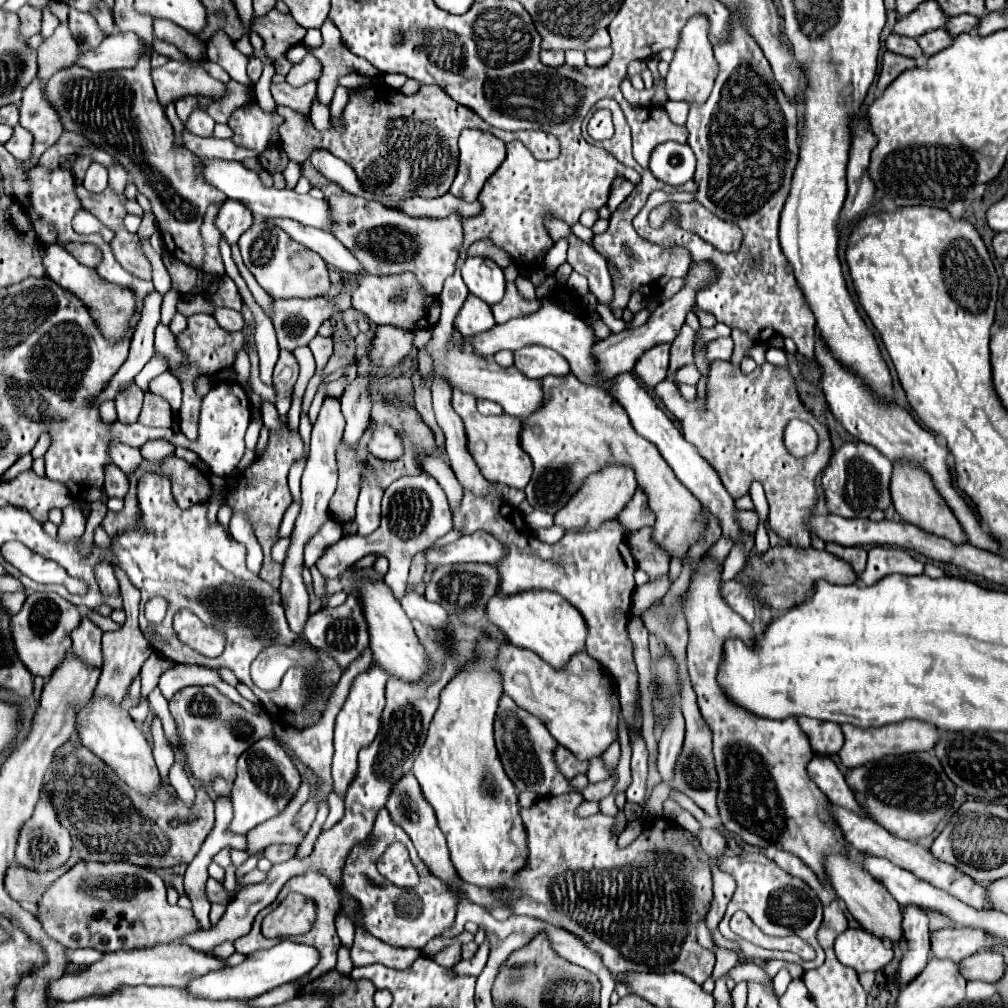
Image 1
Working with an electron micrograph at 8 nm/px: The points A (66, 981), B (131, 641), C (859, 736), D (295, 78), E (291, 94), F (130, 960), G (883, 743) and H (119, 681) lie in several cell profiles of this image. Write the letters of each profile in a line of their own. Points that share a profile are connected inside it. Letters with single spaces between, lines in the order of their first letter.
A F
B H
C G
D
E

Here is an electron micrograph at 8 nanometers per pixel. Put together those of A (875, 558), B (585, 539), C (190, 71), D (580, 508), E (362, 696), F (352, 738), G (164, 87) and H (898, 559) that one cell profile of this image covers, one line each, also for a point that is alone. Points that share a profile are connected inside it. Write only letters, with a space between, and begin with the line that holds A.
A H
B
C G
D
E F

